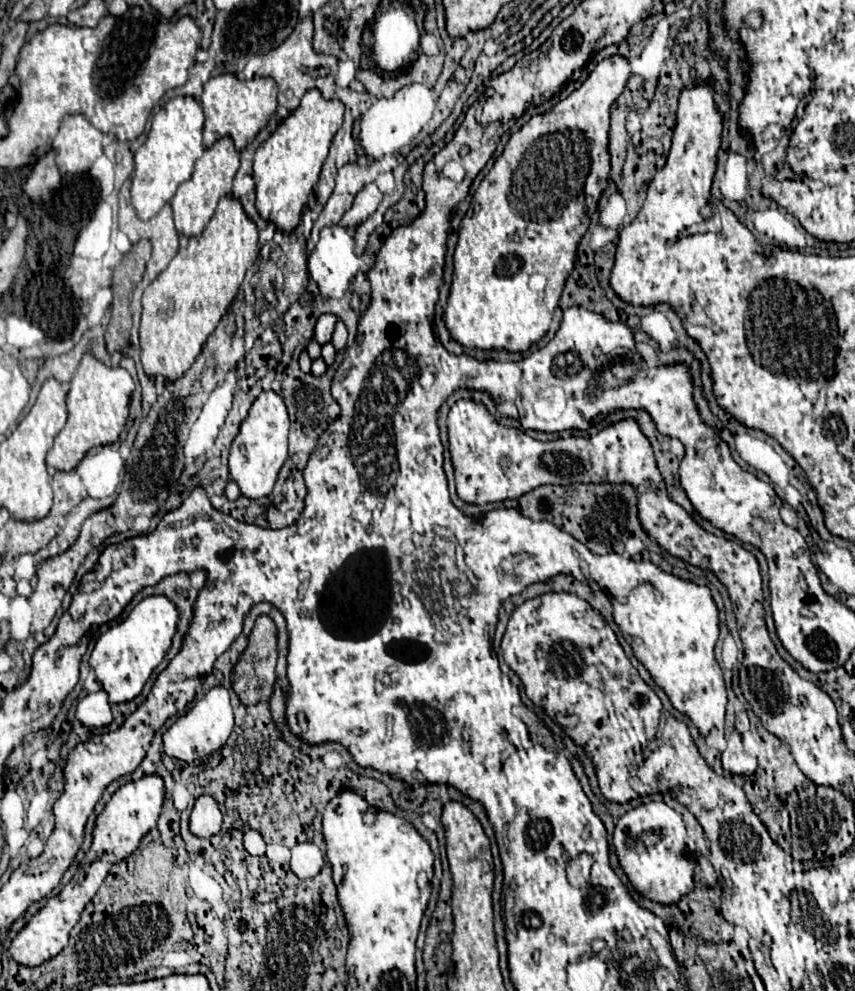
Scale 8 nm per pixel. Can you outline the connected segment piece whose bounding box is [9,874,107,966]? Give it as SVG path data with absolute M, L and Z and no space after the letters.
M75 874L71 878L71 882L55 898L47 900L47 904L37 914L33 914L31 920L23 926L23 930L13 938L13 944L9 948L11 958L23 966L39 966L39 964L47 962L49 958L57 956L67 946L71 928L81 918L83 908L95 896L95 892L101 886L105 876L107 874Z

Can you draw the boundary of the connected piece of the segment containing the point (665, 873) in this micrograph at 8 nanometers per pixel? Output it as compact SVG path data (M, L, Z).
M647 802L623 814L615 824L613 846L631 886L647 900L677 904L695 888L697 862L689 858L683 818L665 802Z

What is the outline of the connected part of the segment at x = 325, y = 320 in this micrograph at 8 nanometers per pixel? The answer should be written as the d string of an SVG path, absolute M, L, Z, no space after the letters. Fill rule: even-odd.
M321 314L314 329L314 338L319 344L325 344L331 340L331 334L335 330L337 316L335 314Z

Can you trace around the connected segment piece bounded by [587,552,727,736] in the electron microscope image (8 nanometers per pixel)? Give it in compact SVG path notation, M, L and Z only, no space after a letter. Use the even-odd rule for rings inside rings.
M615 552L595 556L595 560L589 560L587 564L589 574L611 602L613 598L621 598L627 588L635 591L625 594L627 598L623 596L623 602L617 600L617 608L613 608L615 624L633 648L635 658L669 696L675 710L687 714L701 736L707 736L711 728L723 728L727 692L723 672L713 656L719 636L719 610L709 588L667 574L649 561L627 560Z

